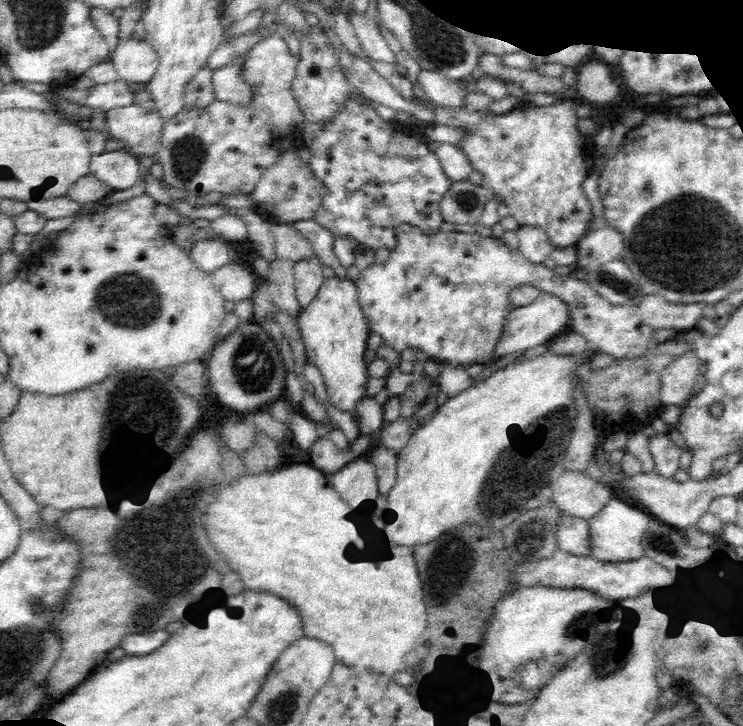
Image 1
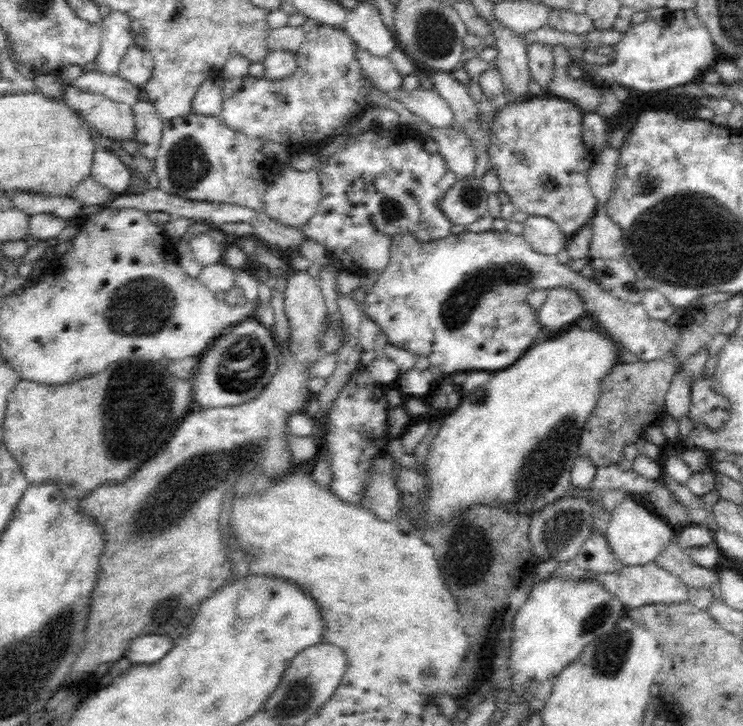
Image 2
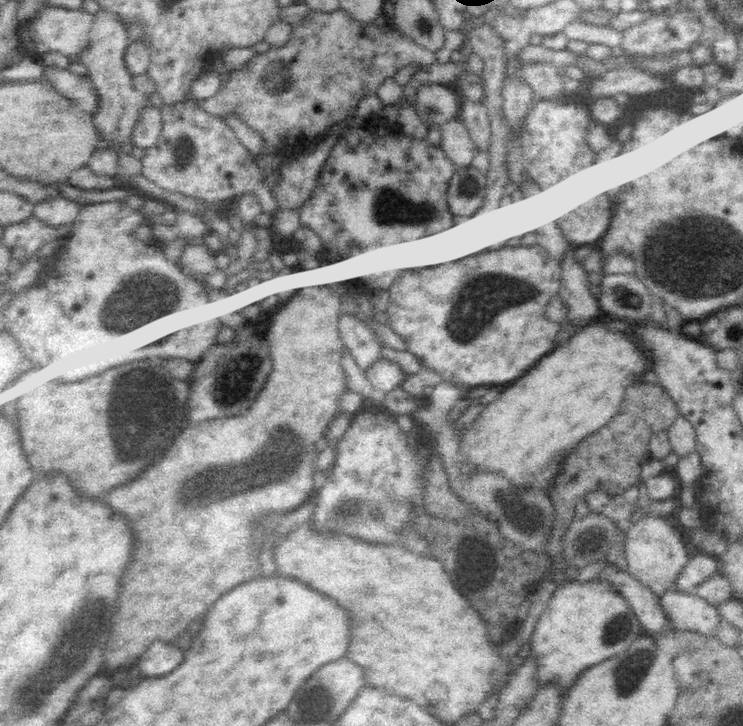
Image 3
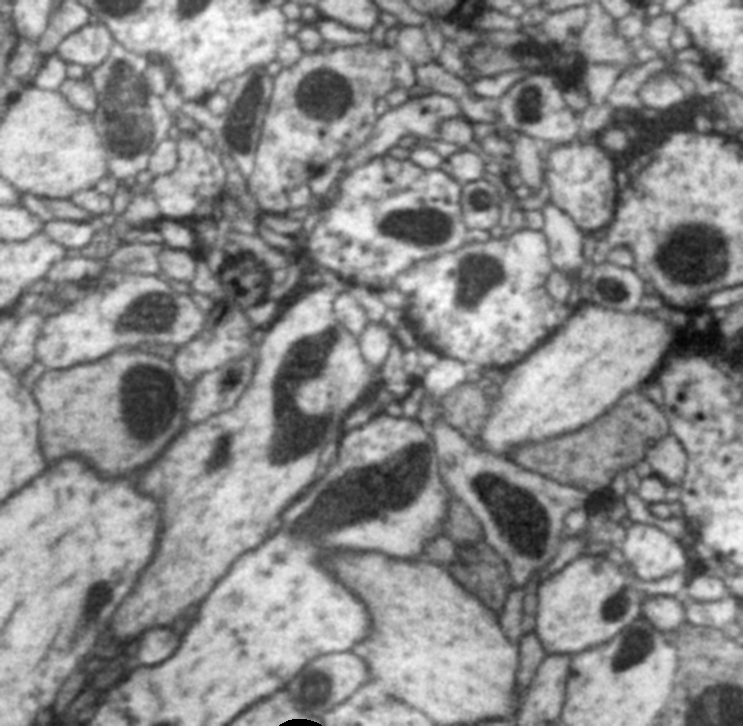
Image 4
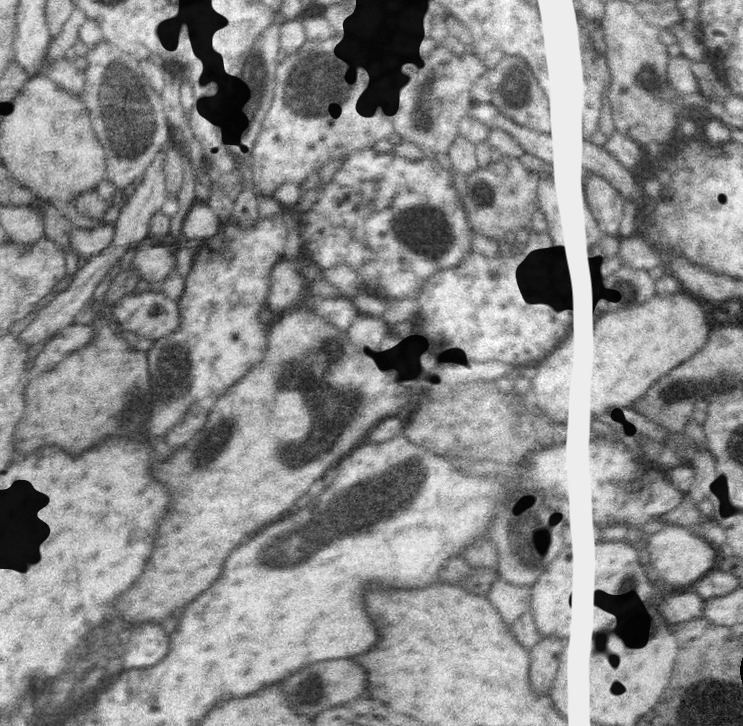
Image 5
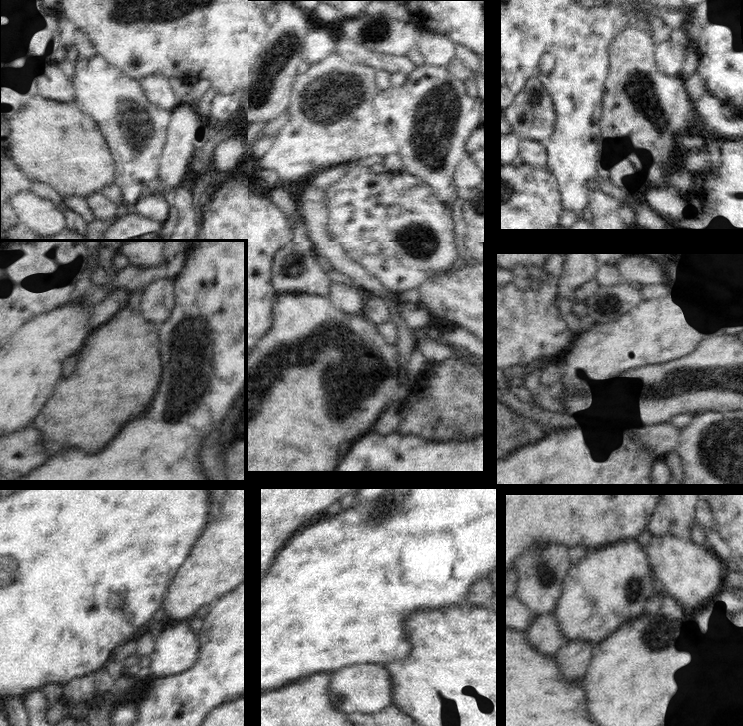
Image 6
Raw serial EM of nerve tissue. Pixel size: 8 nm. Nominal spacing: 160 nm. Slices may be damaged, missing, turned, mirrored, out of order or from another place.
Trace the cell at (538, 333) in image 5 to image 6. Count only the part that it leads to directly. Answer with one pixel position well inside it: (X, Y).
(511, 326)

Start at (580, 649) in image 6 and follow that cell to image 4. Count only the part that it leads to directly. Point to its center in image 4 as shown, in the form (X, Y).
(538, 712)

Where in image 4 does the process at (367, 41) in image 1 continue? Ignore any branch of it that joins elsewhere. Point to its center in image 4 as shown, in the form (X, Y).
(348, 1)

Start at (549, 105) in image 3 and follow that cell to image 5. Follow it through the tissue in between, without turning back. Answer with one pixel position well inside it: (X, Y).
(606, 205)

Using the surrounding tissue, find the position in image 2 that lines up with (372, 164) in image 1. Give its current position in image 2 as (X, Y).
(372, 166)

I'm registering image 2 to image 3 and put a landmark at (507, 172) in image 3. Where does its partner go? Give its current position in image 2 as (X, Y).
(513, 185)

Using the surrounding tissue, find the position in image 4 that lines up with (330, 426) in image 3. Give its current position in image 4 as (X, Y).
(328, 409)

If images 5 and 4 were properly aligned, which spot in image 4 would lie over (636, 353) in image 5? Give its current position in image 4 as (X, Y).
(610, 354)

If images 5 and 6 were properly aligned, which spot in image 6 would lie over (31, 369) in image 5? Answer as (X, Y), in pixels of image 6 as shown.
(54, 365)

